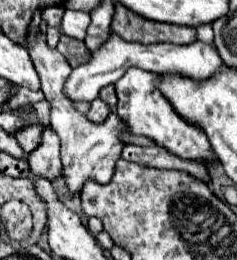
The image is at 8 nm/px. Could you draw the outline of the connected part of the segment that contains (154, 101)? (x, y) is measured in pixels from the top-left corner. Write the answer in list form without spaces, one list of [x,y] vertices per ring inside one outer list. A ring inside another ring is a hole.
[[[128,69],[128,73],[118,79],[116,87],[116,95],[118,95],[118,107],[116,113],[128,123],[132,135],[146,135],[152,137],[160,147],[166,147],[168,151],[184,157],[184,159],[198,159],[208,163],[208,159],[214,157],[210,143],[206,139],[206,133],[200,127],[194,127],[194,123],[188,123],[186,119],[182,119],[174,107],[170,107],[170,101],[166,101],[166,97],[162,95],[158,83],[160,83],[162,75],[158,73],[150,73],[150,71],[142,71],[142,69]]]

